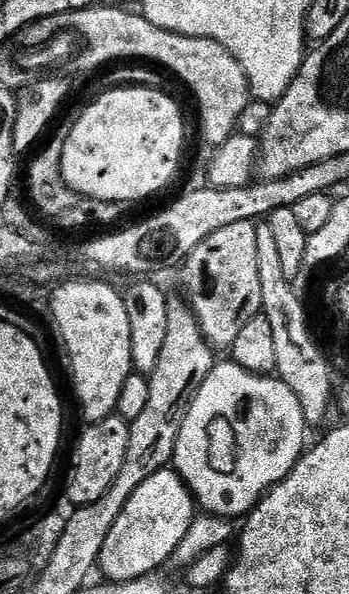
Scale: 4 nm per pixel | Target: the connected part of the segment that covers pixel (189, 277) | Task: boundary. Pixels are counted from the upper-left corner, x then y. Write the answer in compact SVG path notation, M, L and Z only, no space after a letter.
M252 221L243 223L231 223L231 227L222 227L215 231L195 247L189 256L185 258L181 269L181 285L185 288L184 300L188 301L203 335L209 340L214 350L232 350L235 338L239 331L256 313L262 312L261 300L263 299L263 287L259 287L259 235L257 225Z

